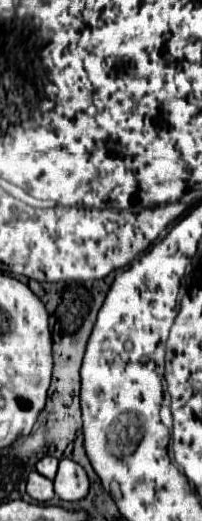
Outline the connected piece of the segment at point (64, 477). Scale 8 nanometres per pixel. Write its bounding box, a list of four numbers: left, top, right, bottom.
[55,458,89,502]

